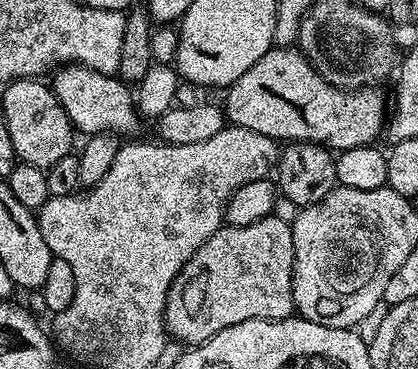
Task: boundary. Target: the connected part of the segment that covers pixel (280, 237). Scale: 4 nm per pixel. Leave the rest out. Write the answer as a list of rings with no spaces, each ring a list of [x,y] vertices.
[[[275,215],[258,219],[246,227],[225,224],[182,267],[168,292],[164,308],[164,328],[175,340],[188,347],[203,345],[218,331],[247,321],[284,321],[293,316],[292,268],[294,267],[294,239],[287,220]]]

